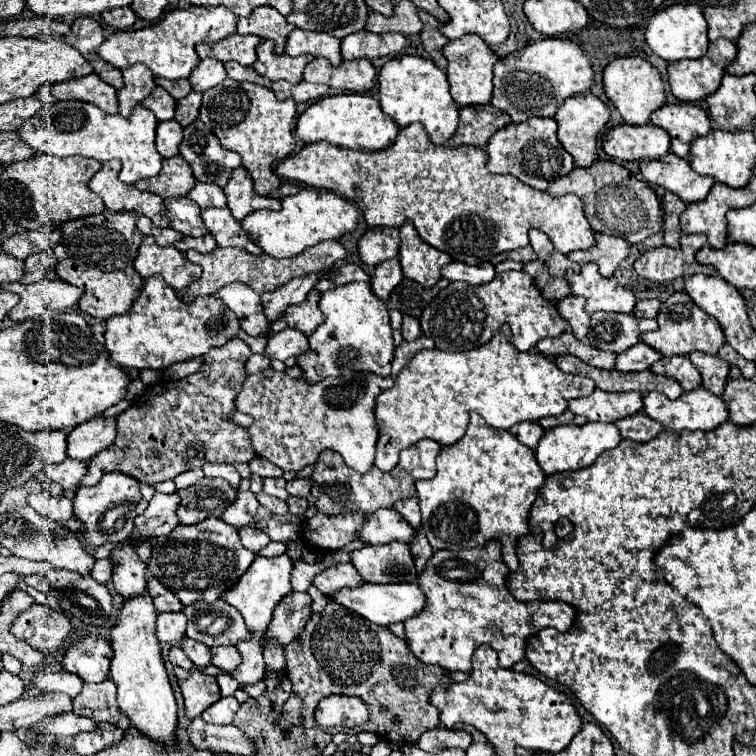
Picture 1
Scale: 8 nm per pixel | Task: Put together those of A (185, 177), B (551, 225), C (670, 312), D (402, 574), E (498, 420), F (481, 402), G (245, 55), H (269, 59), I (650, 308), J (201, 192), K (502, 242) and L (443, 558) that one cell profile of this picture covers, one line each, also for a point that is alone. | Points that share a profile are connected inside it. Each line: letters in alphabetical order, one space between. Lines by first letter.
A
B K
C
D
E F
G
H
I
J
L

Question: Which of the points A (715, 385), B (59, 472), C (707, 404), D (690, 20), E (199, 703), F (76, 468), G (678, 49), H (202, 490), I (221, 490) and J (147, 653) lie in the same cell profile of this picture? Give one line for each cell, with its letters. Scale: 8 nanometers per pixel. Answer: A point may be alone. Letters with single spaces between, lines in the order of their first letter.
A
B F
C
D G
E
H I
J

